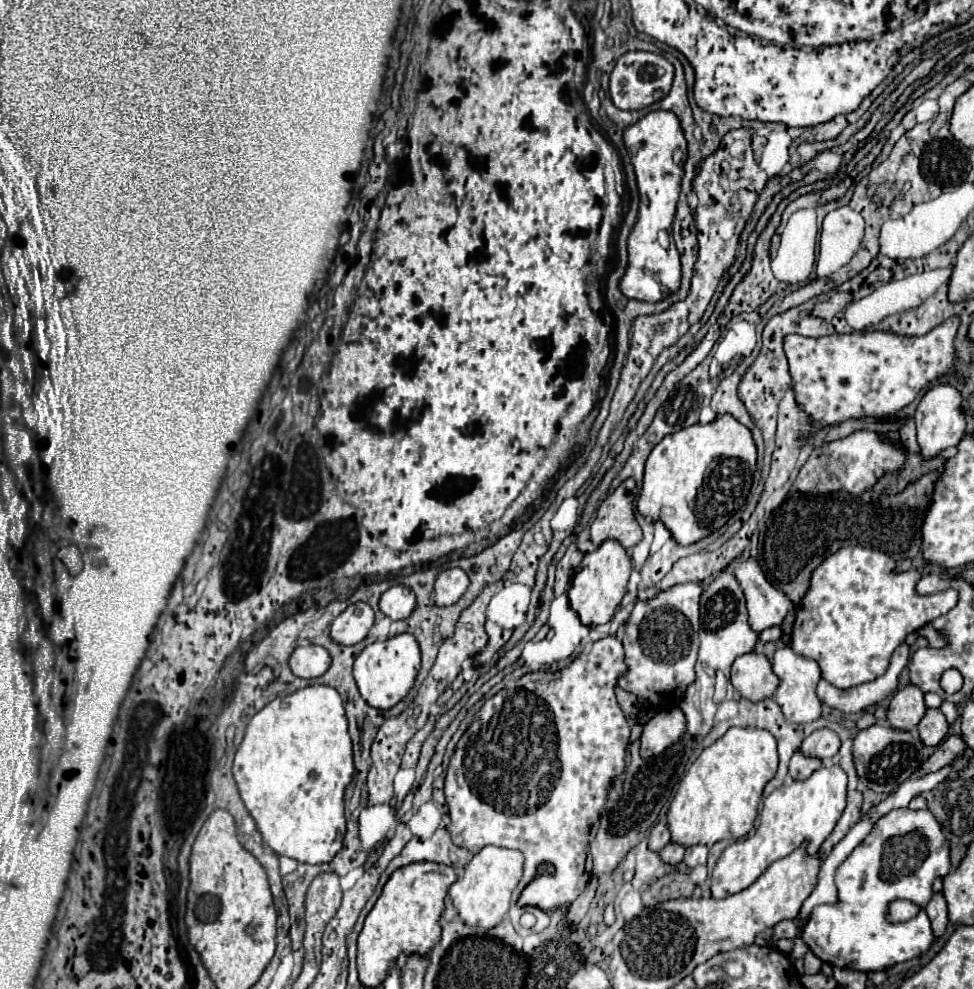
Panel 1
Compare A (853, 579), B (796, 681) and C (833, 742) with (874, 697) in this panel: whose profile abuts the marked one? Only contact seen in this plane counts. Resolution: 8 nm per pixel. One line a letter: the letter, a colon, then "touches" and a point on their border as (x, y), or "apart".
A: touches (854, 685)
B: touches (817, 694)
C: apart

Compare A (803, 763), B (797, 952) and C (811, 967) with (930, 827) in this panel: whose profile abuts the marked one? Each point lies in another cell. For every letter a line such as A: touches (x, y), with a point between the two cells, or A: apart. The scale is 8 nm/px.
A: apart
B: touches (804, 941)
C: touches (816, 955)

